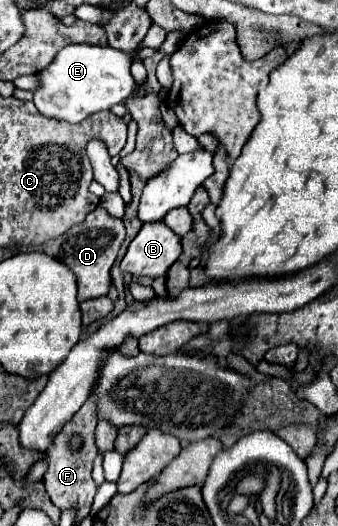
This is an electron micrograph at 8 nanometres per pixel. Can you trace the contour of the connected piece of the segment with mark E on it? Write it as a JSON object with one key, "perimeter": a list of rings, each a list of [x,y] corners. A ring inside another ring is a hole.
{"perimeter":[[[67,46],[39,72],[39,88],[33,90],[33,104],[47,118],[77,124],[95,112],[113,108],[131,94],[135,88],[129,72],[131,62],[133,56],[111,50],[109,46]]]}

